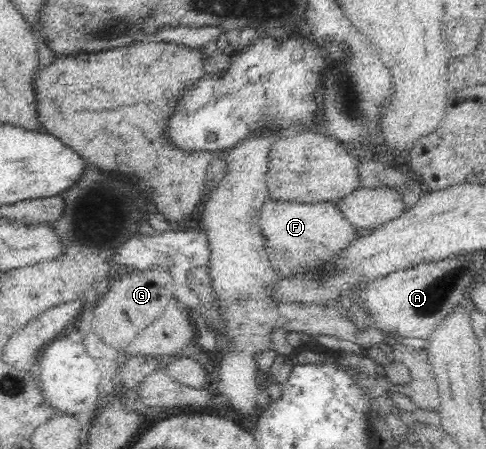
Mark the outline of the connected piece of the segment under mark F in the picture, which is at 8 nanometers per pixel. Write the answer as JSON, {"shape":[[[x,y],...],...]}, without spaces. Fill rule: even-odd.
{"shape":[[[267,199],[263,202],[258,218],[268,258],[280,276],[307,270],[314,272],[315,267],[319,267],[357,238],[354,234],[355,227],[349,225],[333,202],[304,204],[295,200]]]}

